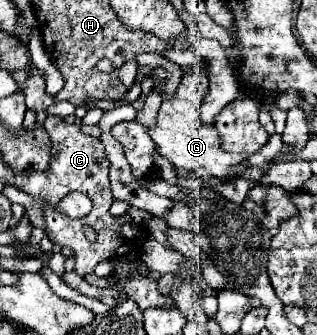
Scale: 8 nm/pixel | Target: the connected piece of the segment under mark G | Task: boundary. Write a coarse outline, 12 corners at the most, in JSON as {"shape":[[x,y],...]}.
{"shape":[[186,73],[148,129],[174,167],[230,183],[248,155],[222,149],[200,105],[206,73]]}

